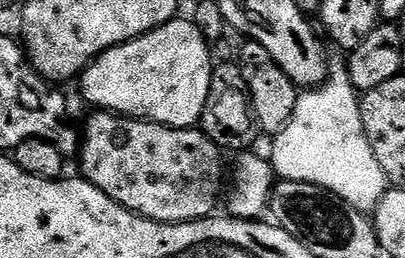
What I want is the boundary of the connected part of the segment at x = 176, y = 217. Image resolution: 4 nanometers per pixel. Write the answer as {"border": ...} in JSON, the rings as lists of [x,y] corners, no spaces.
{"border":[[[96,110],[95,115],[87,119],[87,124],[81,127],[81,160],[83,159],[82,178],[97,189],[101,189],[113,201],[117,201],[125,209],[144,215],[158,223],[189,223],[193,219],[205,219],[216,214],[215,206],[220,206],[221,196],[225,191],[225,175],[223,179],[224,152],[209,138],[202,129],[195,127],[166,127],[164,123],[152,123],[146,119],[133,119],[126,115],[116,115],[113,111]]]}

